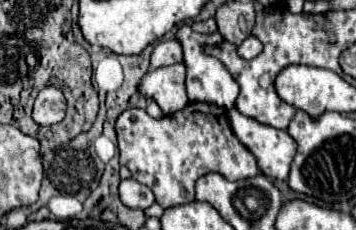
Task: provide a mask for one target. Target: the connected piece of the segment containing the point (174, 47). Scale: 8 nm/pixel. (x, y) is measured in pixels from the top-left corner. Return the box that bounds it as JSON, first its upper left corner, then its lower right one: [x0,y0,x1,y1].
[151,39,183,69]

